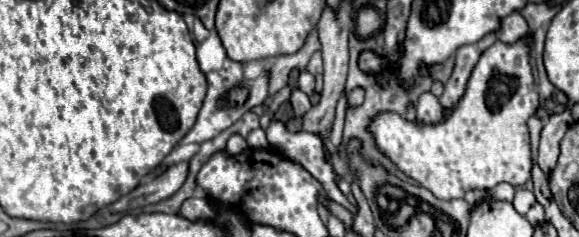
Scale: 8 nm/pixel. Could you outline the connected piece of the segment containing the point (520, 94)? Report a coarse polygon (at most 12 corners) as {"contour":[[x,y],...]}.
{"contour":[[530,35],[496,41],[442,123],[380,113],[380,151],[444,201],[532,171]]}

